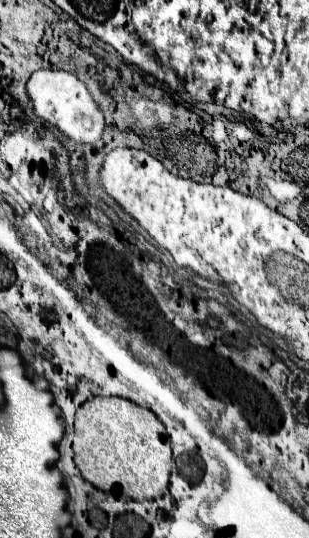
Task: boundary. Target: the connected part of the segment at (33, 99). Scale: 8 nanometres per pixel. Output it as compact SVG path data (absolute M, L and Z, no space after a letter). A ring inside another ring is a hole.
M36 71L26 85L32 109L38 117L58 127L68 139L78 145L96 143L104 133L104 115L90 97L86 85L68 71Z

